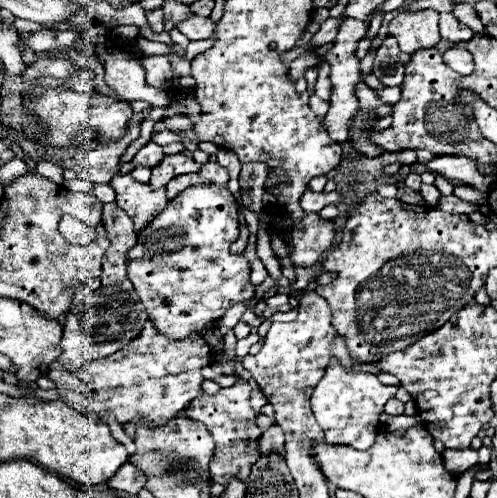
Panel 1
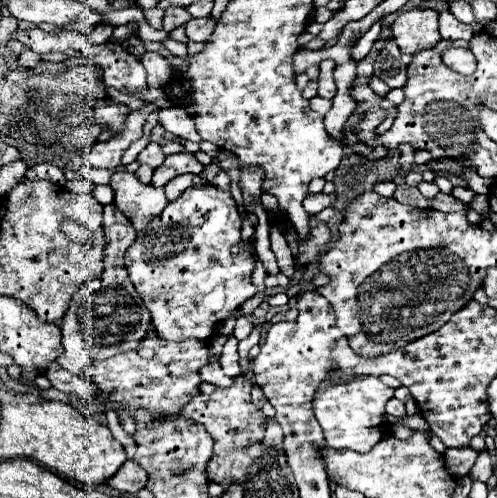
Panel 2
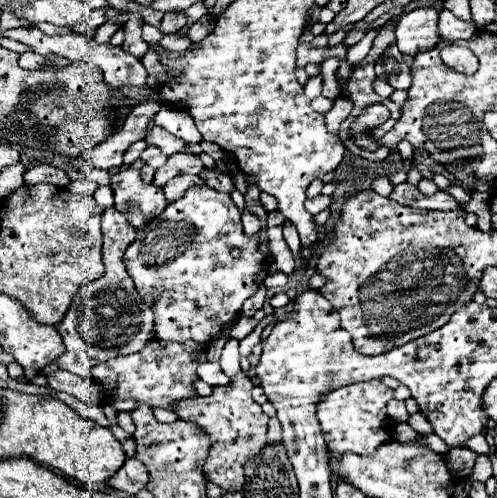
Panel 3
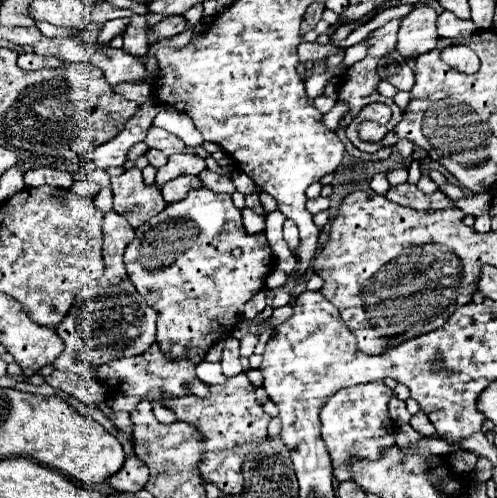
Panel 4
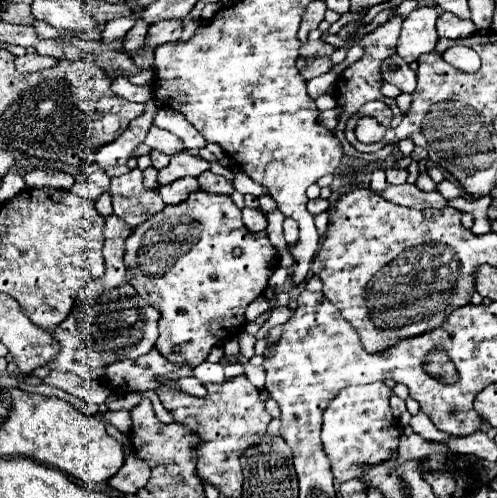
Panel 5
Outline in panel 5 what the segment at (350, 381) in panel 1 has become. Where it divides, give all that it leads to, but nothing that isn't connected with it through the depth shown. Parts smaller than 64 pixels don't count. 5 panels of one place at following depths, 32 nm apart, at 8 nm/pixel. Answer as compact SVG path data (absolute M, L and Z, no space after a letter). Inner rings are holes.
M384 382L366 386L348 386L338 392L322 414L322 444L332 462L332 474L338 482L360 476L360 466L378 464L398 448L400 424L394 420L388 400L392 390Z

